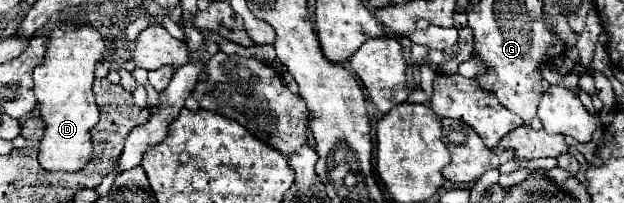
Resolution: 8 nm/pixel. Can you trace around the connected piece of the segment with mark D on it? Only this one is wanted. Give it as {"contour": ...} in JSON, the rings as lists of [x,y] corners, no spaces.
{"contour":[[[71,20],[57,24],[51,30],[45,60],[33,72],[35,98],[47,124],[39,146],[39,162],[45,170],[77,172],[91,160],[93,148],[89,130],[99,122],[99,108],[91,92],[95,80],[93,72],[99,58],[105,56],[105,50],[103,36],[89,22]]]}

